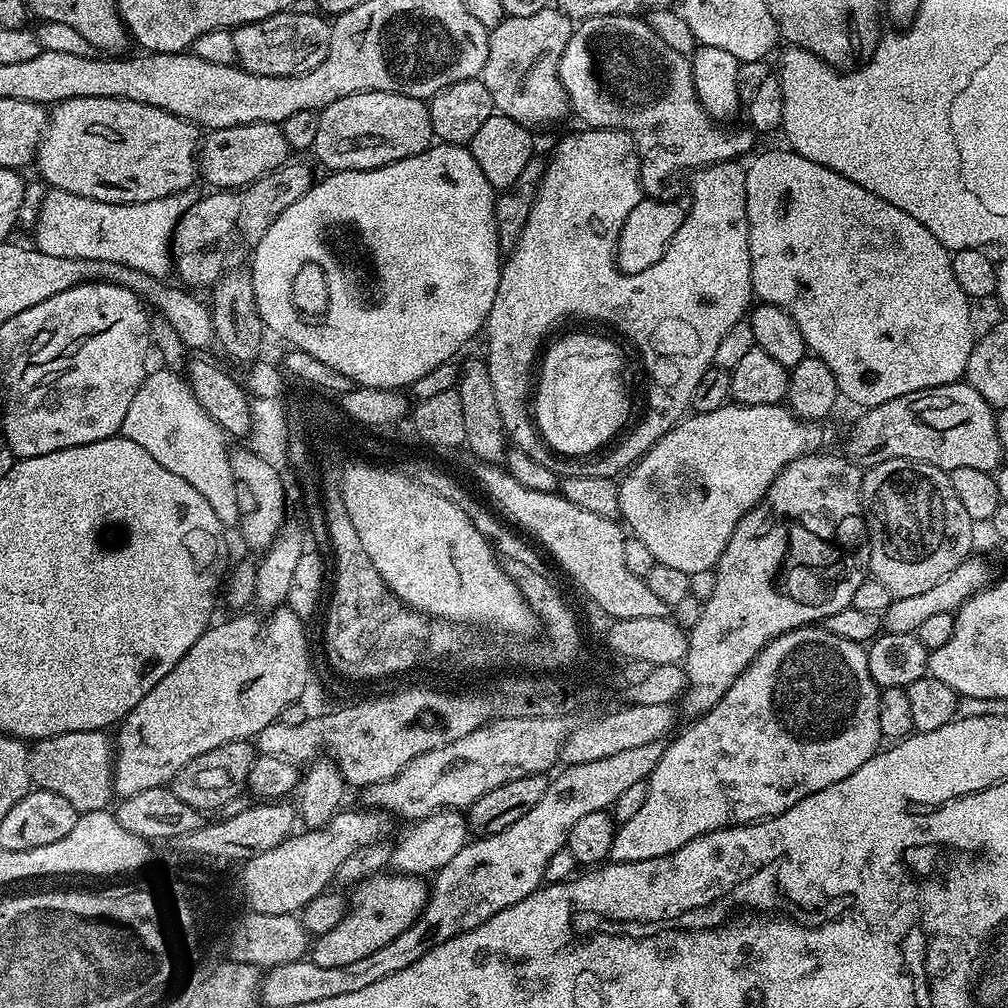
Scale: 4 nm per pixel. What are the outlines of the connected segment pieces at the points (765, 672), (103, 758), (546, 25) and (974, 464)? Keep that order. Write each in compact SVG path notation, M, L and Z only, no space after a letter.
M823 626L792 628L778 638L769 640L766 647L750 662L747 670L736 679L734 686L726 690L726 694L719 702L709 712L696 718L696 721L672 745L669 743L665 747L658 766L654 766L651 776L647 779L648 797L642 805L642 810L638 810L634 818L623 821L617 827L608 860L614 864L642 862L650 858L662 858L666 854L674 854L674 850L686 846L686 842L694 838L705 836L707 832L717 832L723 828L739 828L745 824L755 824L758 820L771 820L772 817L790 810L790 806L794 806L802 798L810 794L818 794L818 790L826 790L826 786L834 786L834 782L842 782L842 778L850 778L850 774L854 774L858 766L862 766L862 762L876 755L882 744L878 726L881 689L870 676L867 658L865 645L855 644L846 638L838 638L838 634L830 634Z
M78 730L35 741L28 750L29 781L41 792L62 794L62 798L66 798L66 802L74 806L77 814L105 811L114 800L114 740L108 735L104 730Z
M553 6L546 10L538 10L538 14L530 14L527 18L505 16L498 27L489 31L488 53L482 79L486 90L490 90L492 107L499 115L514 118L514 122L525 126L552 124L564 115L569 115L568 95L560 81L560 59L566 50L566 42L570 42L573 27L573 21Z
M967 382L902 394L902 398L863 409L859 415L843 451L849 460L861 466L906 458L938 466L946 473L958 470L958 466L990 473L1001 467L996 412Z

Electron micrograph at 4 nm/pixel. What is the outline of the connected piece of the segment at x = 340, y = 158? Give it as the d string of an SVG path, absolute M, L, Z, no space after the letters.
M355 92L319 109L314 155L328 170L381 168L432 147L432 123L425 101L393 92Z

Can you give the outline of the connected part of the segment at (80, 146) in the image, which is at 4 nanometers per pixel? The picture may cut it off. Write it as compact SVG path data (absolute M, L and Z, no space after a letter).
M70 98L55 105L48 117L48 128L40 141L40 148L36 151L34 168L40 171L39 179L49 189L58 191L69 191L71 195L82 195L84 198L97 199L104 203L148 203L154 199L166 198L167 195L187 192L193 187L191 185L198 180L198 153L202 143L202 132L195 124L188 120L178 118L158 106L150 106L133 100L120 100L118 98Z

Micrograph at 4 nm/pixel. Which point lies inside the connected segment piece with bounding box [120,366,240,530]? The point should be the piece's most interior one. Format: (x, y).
(165, 419)

